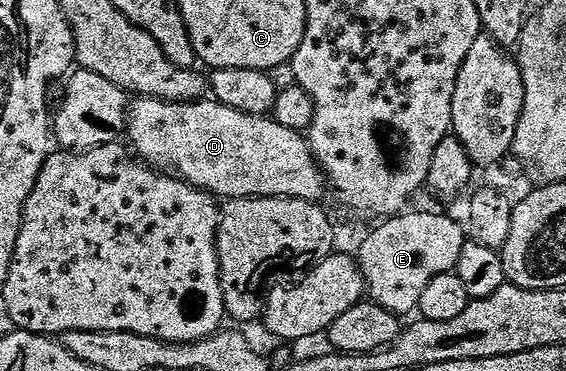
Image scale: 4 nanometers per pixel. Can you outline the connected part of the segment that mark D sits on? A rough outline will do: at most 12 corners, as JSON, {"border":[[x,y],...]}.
{"border":[[212,98],[134,99],[144,163],[218,198],[324,201],[302,133]]}

